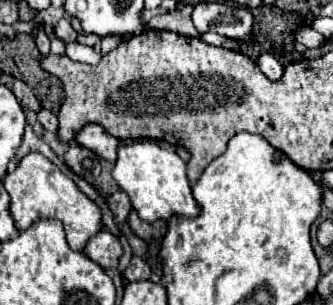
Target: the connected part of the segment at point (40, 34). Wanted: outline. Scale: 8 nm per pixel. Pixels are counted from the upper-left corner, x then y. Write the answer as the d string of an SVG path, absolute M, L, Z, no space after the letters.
M39 23L37 35L35 35L35 43L37 43L37 47L39 47L41 55L45 57L45 55L49 53L49 35L47 35L47 33L45 33L45 29L43 29L43 23Z

